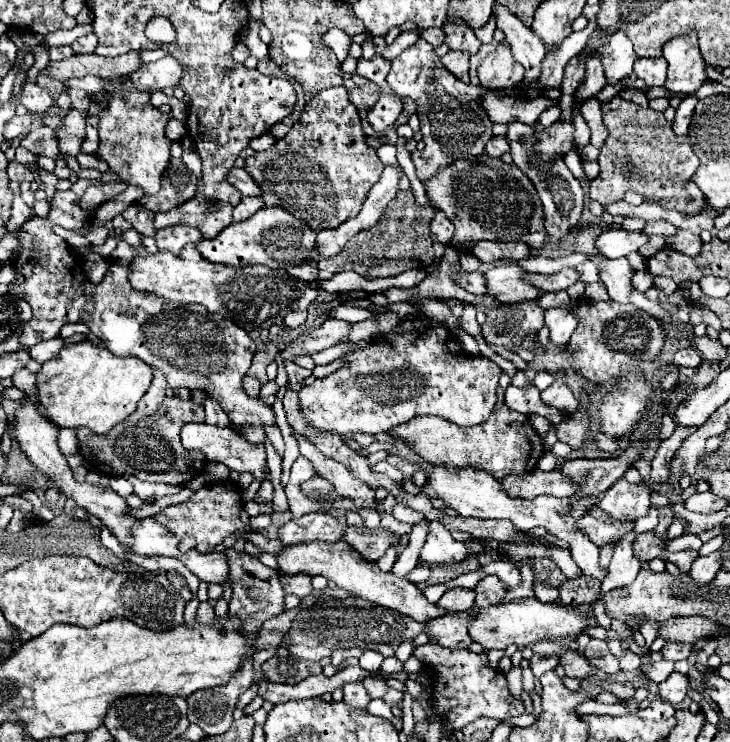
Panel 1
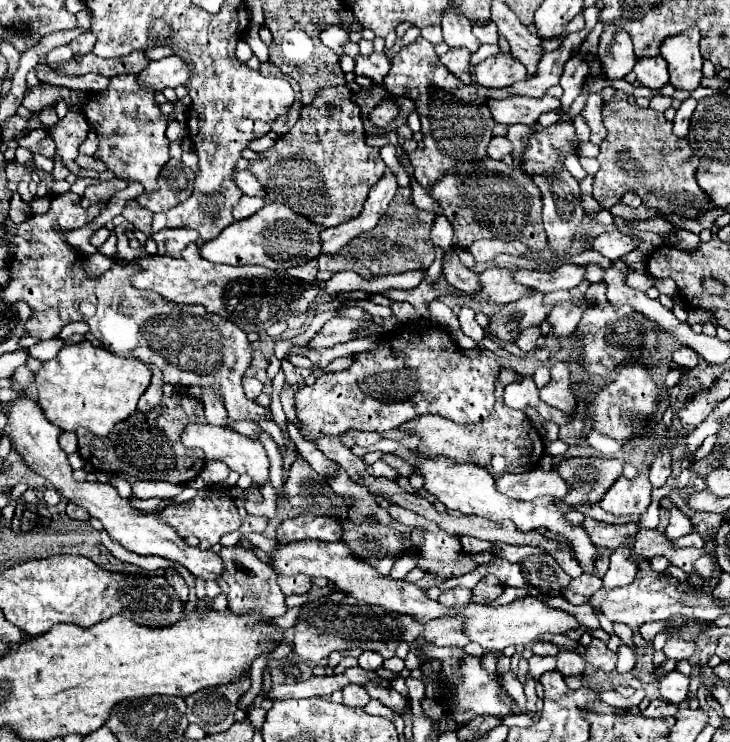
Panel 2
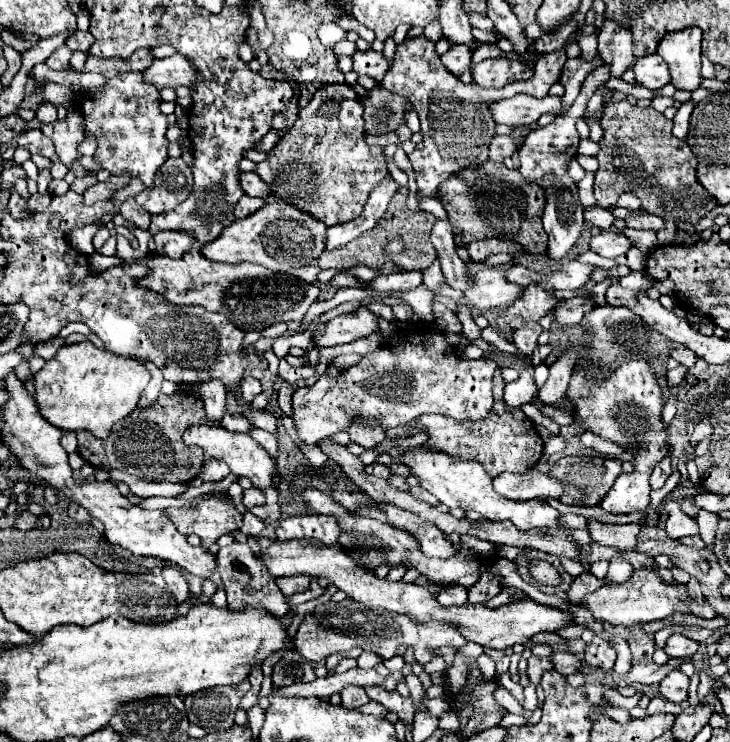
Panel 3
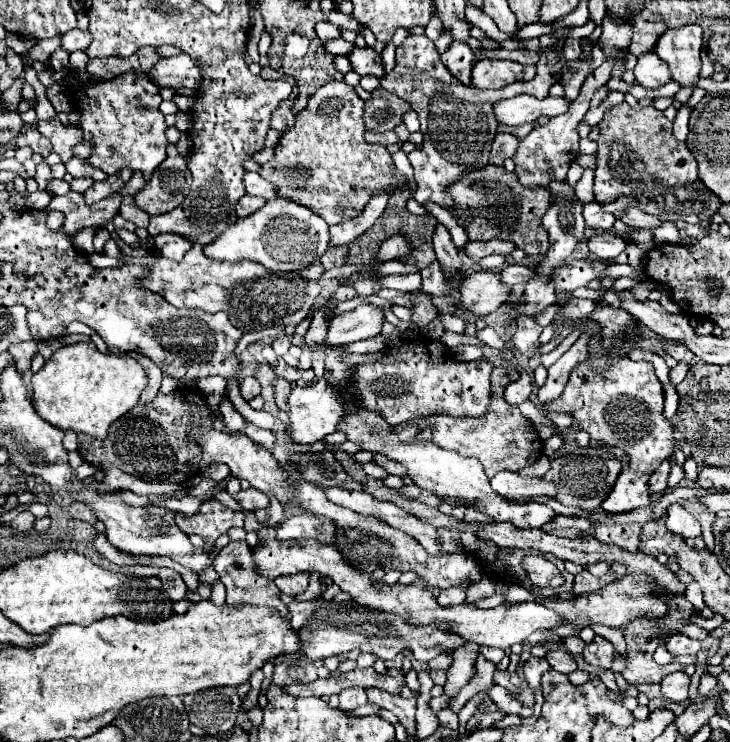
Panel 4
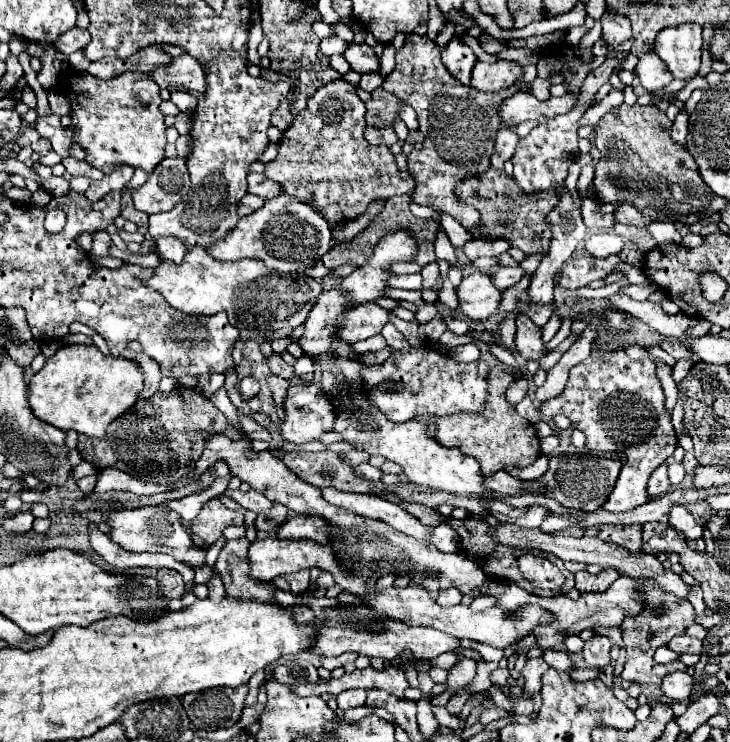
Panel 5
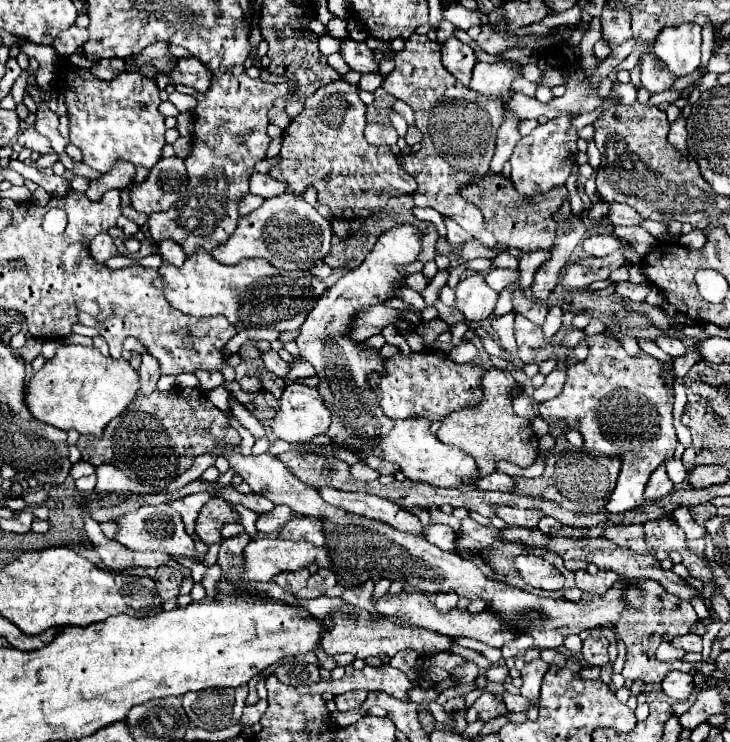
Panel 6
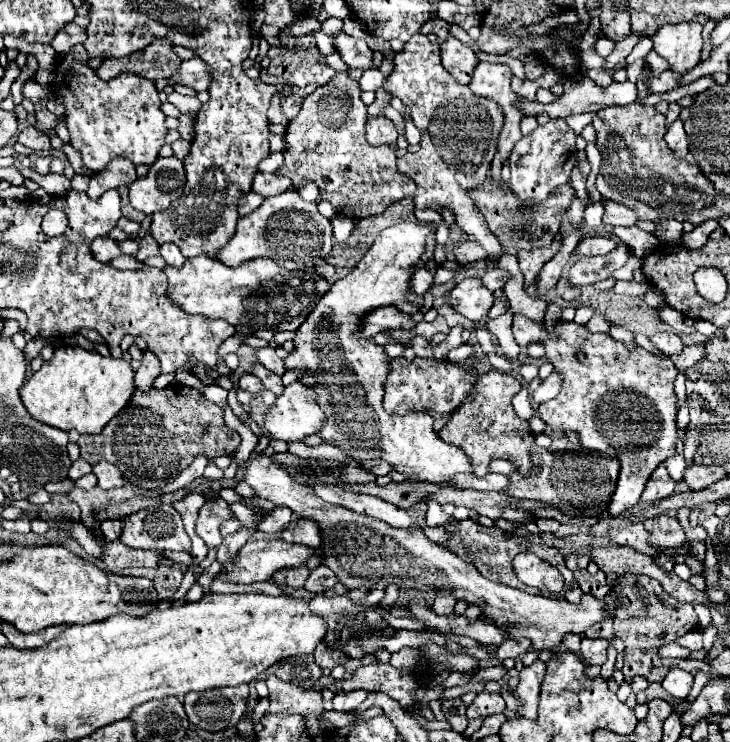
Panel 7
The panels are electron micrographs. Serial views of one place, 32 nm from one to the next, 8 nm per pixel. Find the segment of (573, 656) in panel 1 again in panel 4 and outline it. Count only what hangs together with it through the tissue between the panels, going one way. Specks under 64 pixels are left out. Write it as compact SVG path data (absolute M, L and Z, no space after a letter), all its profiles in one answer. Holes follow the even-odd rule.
M550 650L546 660L550 660L550 666L558 672L564 672L564 674L570 674L574 672L578 666L576 666L576 660L572 658L570 652L566 650Z

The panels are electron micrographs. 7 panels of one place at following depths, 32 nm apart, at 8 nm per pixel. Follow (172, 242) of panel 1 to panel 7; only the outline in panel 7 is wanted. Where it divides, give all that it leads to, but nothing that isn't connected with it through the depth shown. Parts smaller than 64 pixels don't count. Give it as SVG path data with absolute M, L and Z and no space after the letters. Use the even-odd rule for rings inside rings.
M168 242L168 244L162 244L160 246L160 256L166 260L166 264L170 264L170 266L176 266L176 268L180 268L182 264L184 264L184 256L182 256L182 252L180 252L180 248L176 246L176 244L172 244L172 242Z

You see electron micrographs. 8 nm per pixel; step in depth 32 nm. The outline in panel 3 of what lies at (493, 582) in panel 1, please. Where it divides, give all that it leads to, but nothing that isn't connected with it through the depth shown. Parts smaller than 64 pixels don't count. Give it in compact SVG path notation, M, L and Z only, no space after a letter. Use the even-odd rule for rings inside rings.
M482 574L482 578L468 590L469 603L484 603L500 592L500 582L494 574Z

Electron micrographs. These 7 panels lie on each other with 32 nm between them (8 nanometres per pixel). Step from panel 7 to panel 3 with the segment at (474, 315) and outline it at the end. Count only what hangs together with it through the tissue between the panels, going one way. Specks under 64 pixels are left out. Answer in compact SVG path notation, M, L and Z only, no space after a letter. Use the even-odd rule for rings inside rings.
M486 268L482 272L476 272L474 286L464 292L464 300L478 310L488 310L488 308L508 306L522 294L524 288L512 284L506 278L506 270Z

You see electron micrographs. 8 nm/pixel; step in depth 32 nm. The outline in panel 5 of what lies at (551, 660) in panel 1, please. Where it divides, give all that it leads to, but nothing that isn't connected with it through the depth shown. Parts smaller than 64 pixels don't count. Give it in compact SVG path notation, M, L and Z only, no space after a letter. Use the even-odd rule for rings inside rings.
M530 658L526 660L524 668L522 668L522 676L524 676L524 692L534 696L540 692L540 678L542 674L548 670L550 666L542 660L542 658Z

